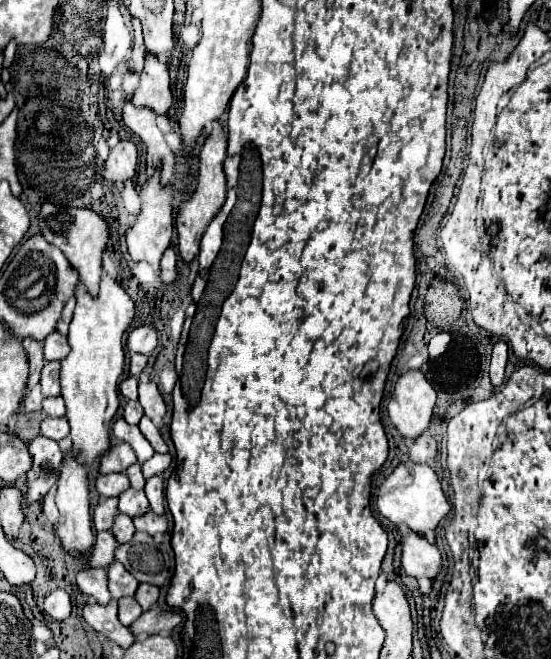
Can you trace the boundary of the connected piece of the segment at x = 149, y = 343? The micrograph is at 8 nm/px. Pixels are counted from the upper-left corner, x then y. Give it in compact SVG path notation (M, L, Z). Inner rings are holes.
M139 326L131 330L127 336L127 348L131 354L139 352L149 356L155 350L155 346L157 346L157 332L151 326Z

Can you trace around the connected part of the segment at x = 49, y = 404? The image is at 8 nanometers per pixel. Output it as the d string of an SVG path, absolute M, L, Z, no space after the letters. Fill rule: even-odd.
M61 396L55 398L45 398L43 400L43 410L47 416L65 416L65 402Z

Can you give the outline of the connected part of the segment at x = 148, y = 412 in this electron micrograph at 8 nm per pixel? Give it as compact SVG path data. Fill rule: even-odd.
M139 382L139 404L143 406L145 416L149 416L155 424L161 424L167 406L155 382Z

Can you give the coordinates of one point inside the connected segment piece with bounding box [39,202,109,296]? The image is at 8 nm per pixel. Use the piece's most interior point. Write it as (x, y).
(82, 235)

